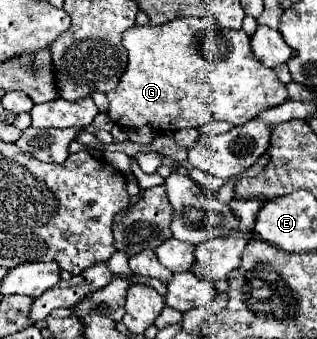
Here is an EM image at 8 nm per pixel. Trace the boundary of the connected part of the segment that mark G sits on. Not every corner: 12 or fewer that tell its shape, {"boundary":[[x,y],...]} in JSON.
{"boundary":[[208,16],[126,30],[126,130],[242,126],[288,90]]}

